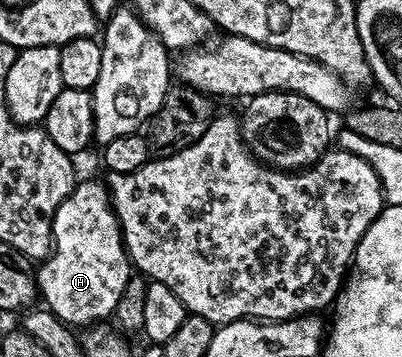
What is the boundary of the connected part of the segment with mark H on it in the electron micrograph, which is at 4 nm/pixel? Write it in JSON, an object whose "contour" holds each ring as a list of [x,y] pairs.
{"contour":[[[88,179],[77,182],[76,188],[58,205],[52,222],[52,253],[43,260],[42,269],[35,272],[39,294],[45,299],[47,310],[53,311],[62,322],[76,329],[107,320],[113,314],[130,276],[130,260],[124,249],[120,222],[112,209],[108,188],[103,182]]]}

